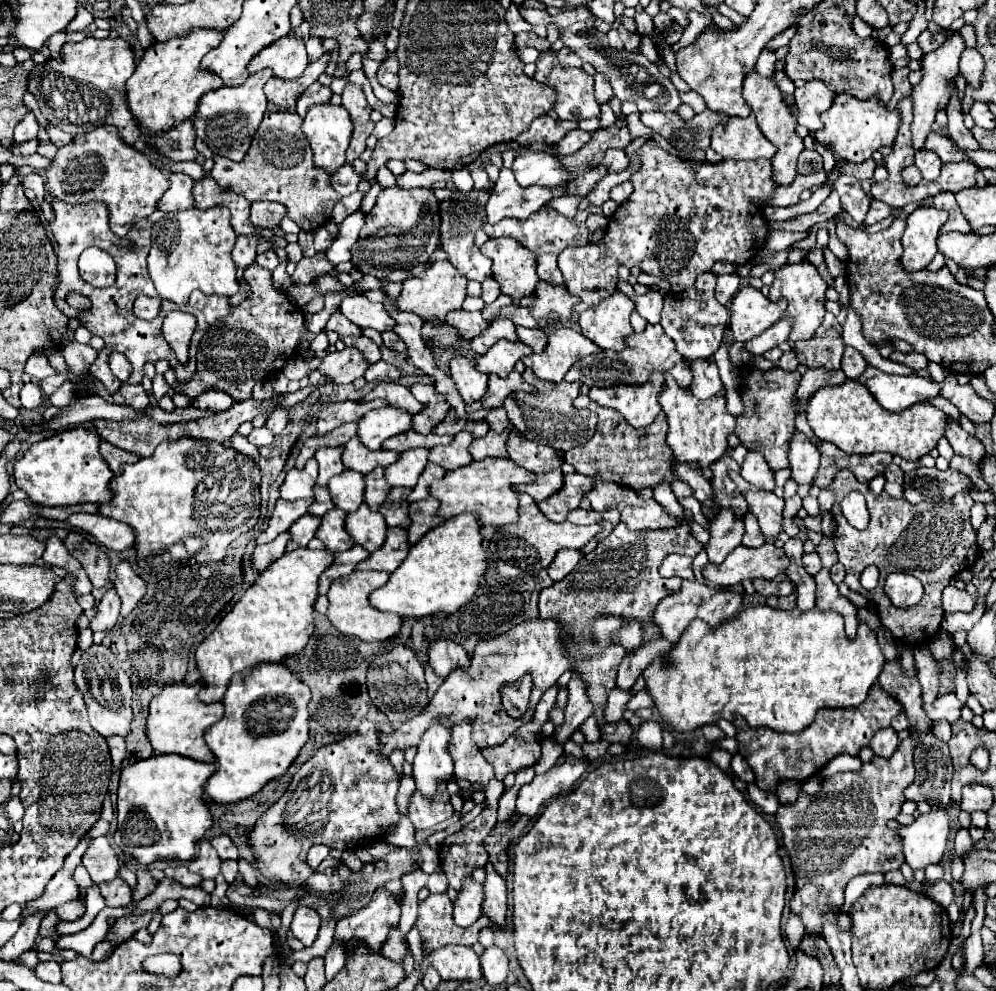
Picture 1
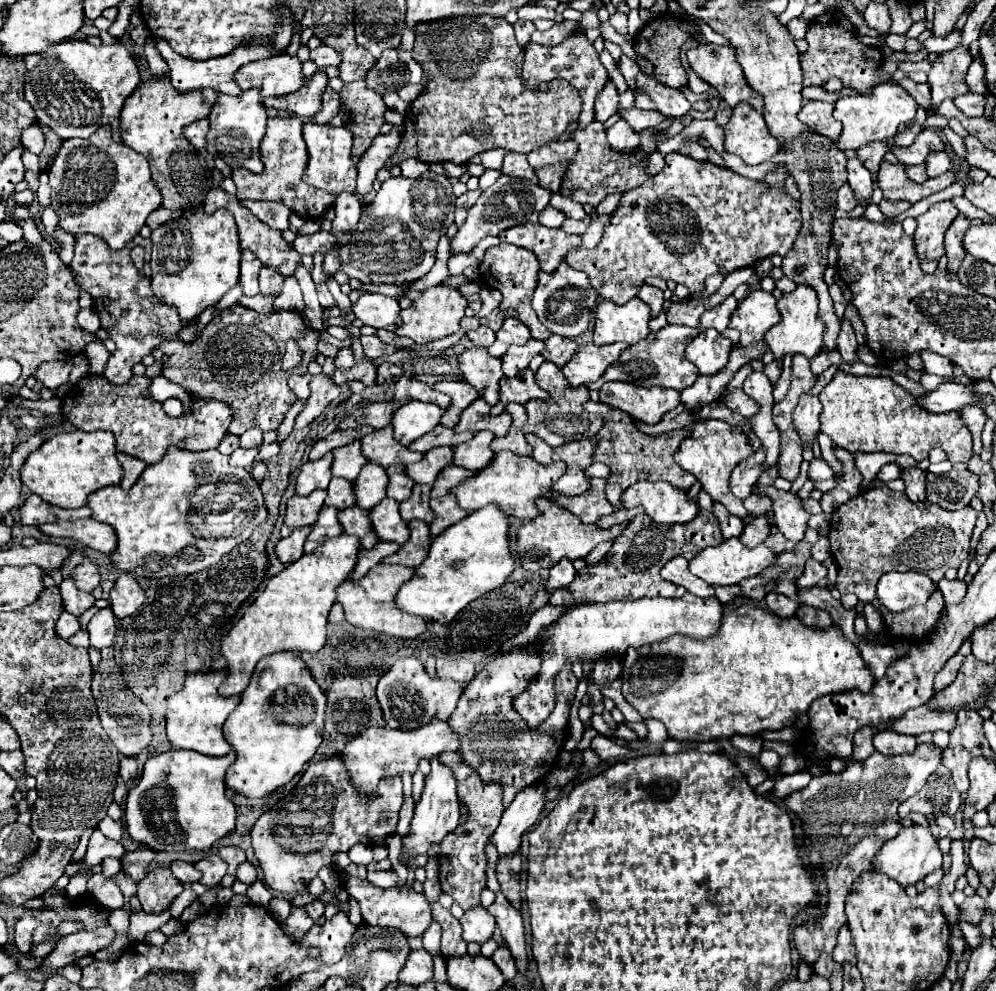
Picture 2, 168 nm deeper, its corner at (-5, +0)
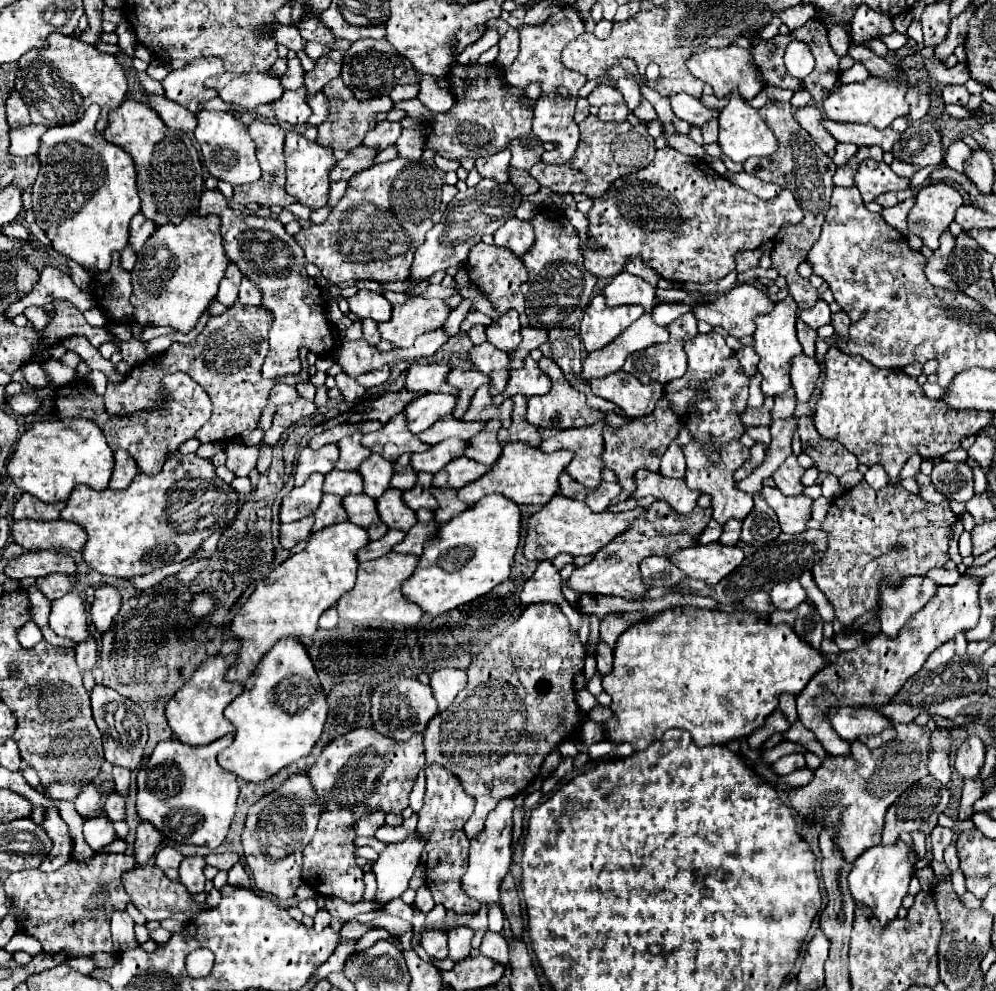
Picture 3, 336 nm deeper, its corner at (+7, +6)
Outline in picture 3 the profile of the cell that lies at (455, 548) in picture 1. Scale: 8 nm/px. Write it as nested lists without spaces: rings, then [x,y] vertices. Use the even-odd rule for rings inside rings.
[[[489,494],[439,528],[439,536],[425,544],[415,574],[403,582],[403,594],[437,616],[473,602],[511,574],[511,562],[521,536],[521,508],[503,494]]]

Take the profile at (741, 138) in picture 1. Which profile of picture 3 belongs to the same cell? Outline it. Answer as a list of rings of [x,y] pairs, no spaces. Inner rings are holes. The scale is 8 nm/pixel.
[[[733,92],[729,98],[729,104],[723,108],[719,116],[719,146],[733,162],[745,162],[749,156],[769,156],[779,148],[779,140],[771,132],[771,128],[763,122],[759,112],[749,106],[741,98],[739,92]]]

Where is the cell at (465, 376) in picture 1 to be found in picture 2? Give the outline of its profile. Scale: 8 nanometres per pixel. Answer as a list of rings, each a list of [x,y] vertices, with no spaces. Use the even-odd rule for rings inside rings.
[[[469,348],[457,358],[461,376],[471,384],[487,404],[495,406],[499,400],[499,380],[503,378],[501,360],[487,354],[485,348]]]

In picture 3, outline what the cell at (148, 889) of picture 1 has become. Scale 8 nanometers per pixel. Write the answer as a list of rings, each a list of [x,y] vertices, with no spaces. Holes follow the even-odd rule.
[[[153,864],[147,866],[135,866],[129,872],[123,872],[121,882],[125,886],[125,892],[129,894],[131,904],[147,918],[147,920],[165,920],[171,918],[175,912],[185,912],[189,918],[197,918],[197,914],[201,914],[203,910],[207,910],[207,902],[197,902],[191,898],[191,894],[187,892],[187,888],[179,882],[179,880],[169,880],[163,870],[159,870]]]

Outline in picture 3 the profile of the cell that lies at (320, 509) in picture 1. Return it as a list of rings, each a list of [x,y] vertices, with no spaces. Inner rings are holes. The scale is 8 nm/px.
[[[331,470],[325,474],[323,492],[337,494],[337,496],[349,496],[349,494],[361,494],[363,492],[363,478],[359,472],[343,472],[343,470]]]

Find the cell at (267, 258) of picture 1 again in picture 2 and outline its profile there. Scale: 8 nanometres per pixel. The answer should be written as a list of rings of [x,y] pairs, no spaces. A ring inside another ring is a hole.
[[[263,266],[261,268],[261,276],[259,276],[259,284],[261,284],[261,292],[263,294],[273,294],[273,292],[279,292],[281,290],[283,276],[279,274],[277,268]]]

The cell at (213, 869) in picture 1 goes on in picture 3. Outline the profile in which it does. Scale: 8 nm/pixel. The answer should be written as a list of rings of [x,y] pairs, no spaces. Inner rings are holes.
[[[203,856],[183,858],[183,862],[179,866],[179,882],[183,882],[191,894],[199,894],[205,888],[203,868],[205,868]]]

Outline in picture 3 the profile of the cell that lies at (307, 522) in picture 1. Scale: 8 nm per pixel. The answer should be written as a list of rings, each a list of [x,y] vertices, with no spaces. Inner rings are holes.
[[[323,494],[323,500],[315,512],[315,526],[313,530],[321,530],[325,526],[337,524],[347,520],[347,512],[343,508],[343,498],[339,496],[331,496],[331,494]]]

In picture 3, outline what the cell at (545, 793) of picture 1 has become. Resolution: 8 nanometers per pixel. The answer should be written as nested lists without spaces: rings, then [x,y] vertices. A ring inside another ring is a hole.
[[[505,798],[503,802],[499,802],[499,806],[489,814],[487,822],[485,822],[485,830],[471,840],[471,848],[469,848],[469,866],[467,872],[461,878],[461,886],[463,892],[469,898],[475,898],[479,904],[491,906],[491,904],[499,904],[499,892],[501,892],[501,882],[509,872],[511,866],[511,814],[513,814],[513,800]]]

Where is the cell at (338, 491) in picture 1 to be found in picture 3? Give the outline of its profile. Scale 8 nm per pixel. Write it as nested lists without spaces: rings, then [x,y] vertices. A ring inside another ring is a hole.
[[[371,454],[359,468],[363,480],[365,480],[365,488],[363,492],[371,498],[379,498],[391,482],[391,472],[393,472],[393,462],[385,460],[379,454]]]

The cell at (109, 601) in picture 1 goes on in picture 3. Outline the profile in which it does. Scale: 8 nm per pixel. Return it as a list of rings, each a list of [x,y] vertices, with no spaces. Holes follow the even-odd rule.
[[[91,638],[87,642],[81,642],[75,646],[75,658],[81,672],[91,672],[97,662],[97,640]]]

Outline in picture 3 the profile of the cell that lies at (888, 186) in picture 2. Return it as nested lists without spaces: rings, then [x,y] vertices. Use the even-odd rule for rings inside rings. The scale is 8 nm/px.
[[[863,160],[855,174],[855,186],[859,188],[863,202],[873,202],[883,192],[909,188],[909,180],[897,176],[885,162]]]

